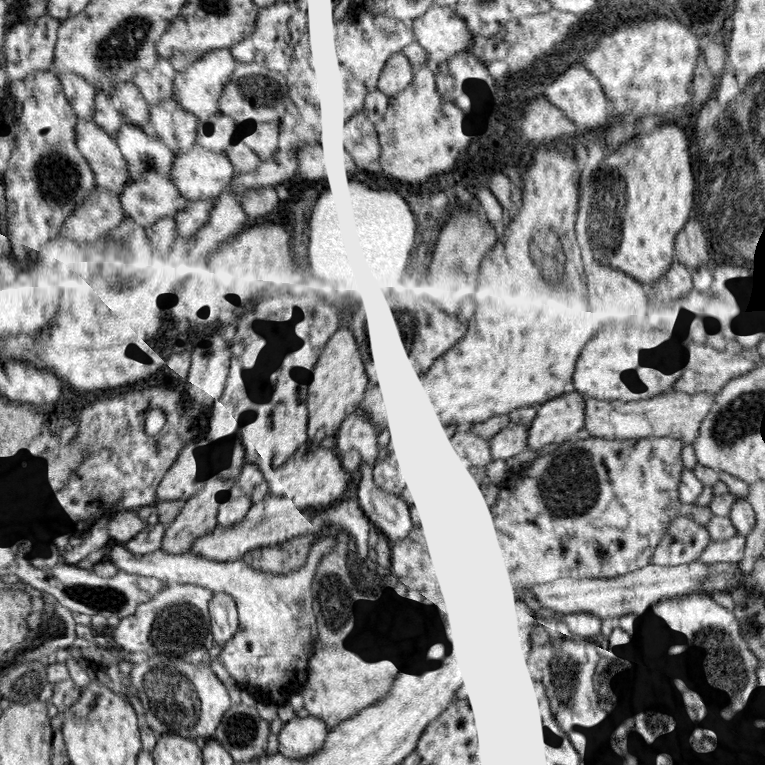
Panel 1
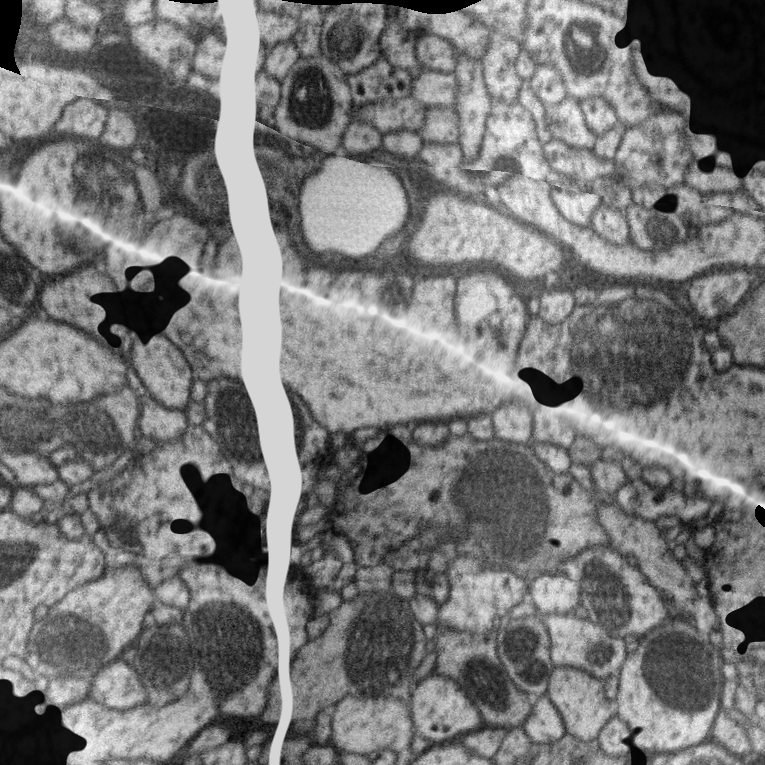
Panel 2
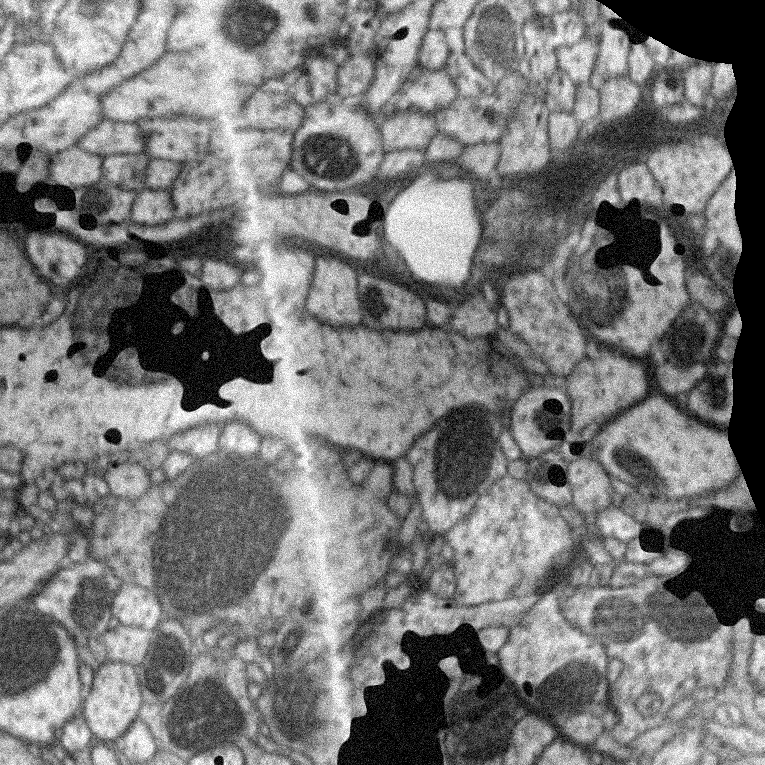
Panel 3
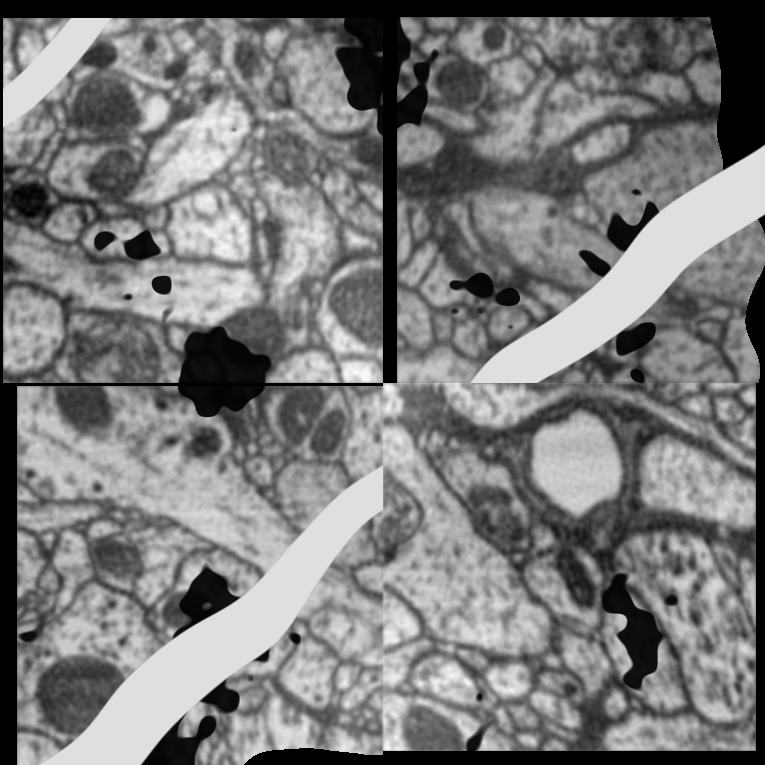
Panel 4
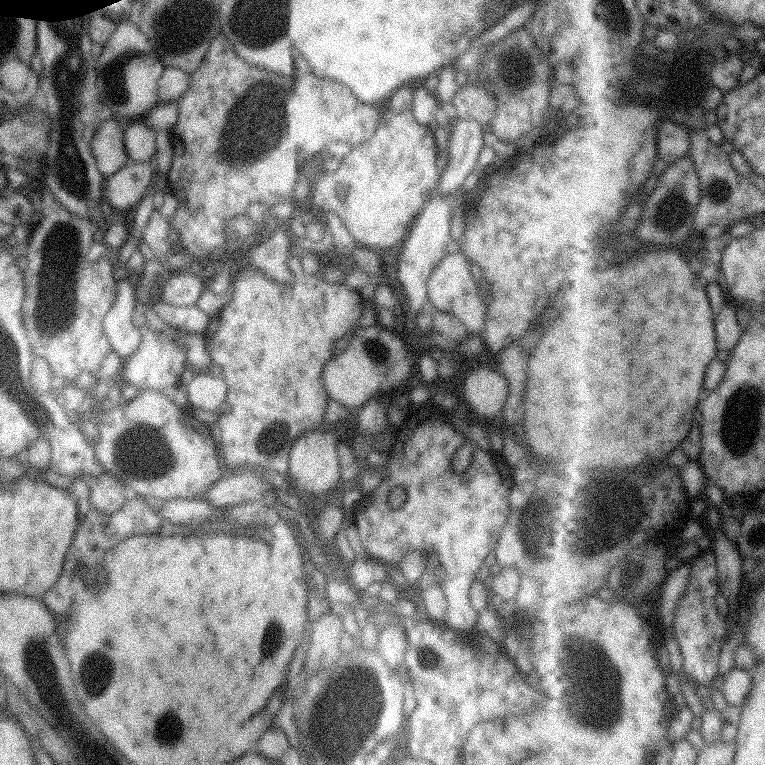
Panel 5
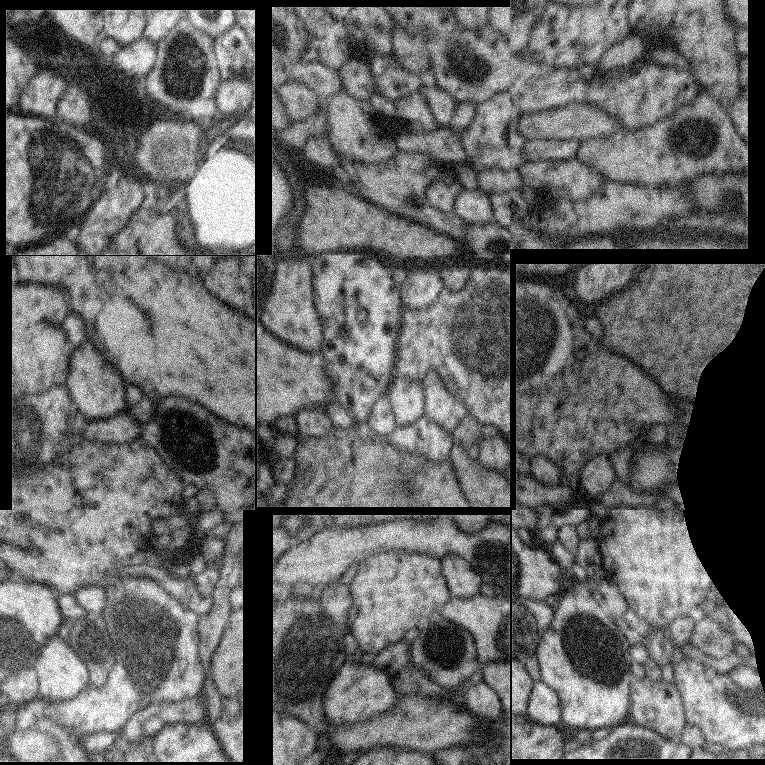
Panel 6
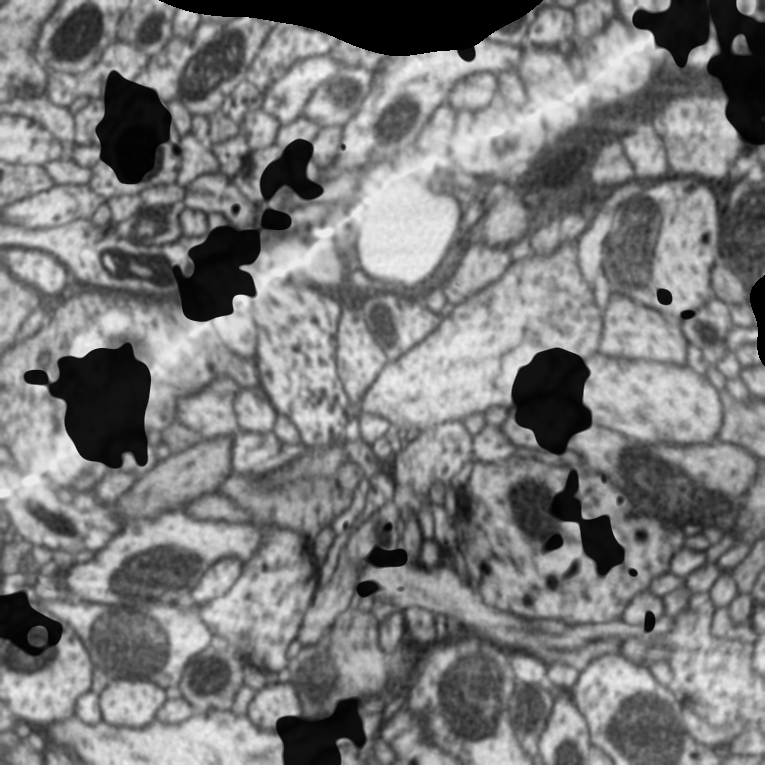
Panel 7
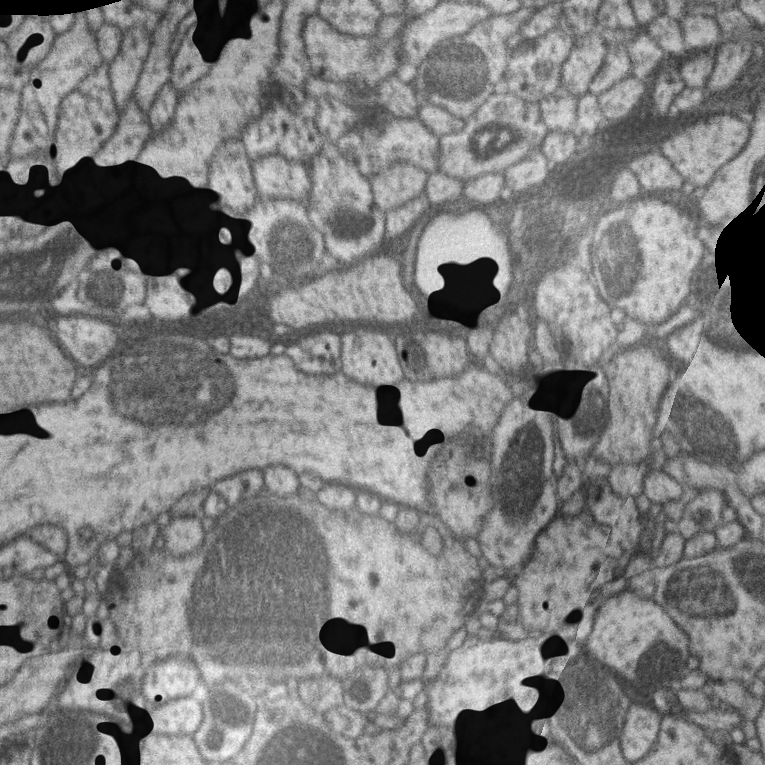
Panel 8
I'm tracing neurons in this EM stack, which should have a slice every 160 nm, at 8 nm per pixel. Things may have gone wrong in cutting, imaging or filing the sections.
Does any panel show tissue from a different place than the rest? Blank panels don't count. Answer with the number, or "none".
5

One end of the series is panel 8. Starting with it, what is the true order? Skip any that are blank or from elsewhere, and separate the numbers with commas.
8, 3, 2, 6, 7, 1, 4

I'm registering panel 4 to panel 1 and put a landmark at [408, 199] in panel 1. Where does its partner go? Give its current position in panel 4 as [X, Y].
[516, 445]

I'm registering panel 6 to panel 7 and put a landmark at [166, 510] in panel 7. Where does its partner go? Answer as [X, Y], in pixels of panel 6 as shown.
[474, 492]

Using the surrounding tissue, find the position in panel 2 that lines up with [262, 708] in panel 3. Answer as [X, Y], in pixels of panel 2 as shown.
[407, 656]

